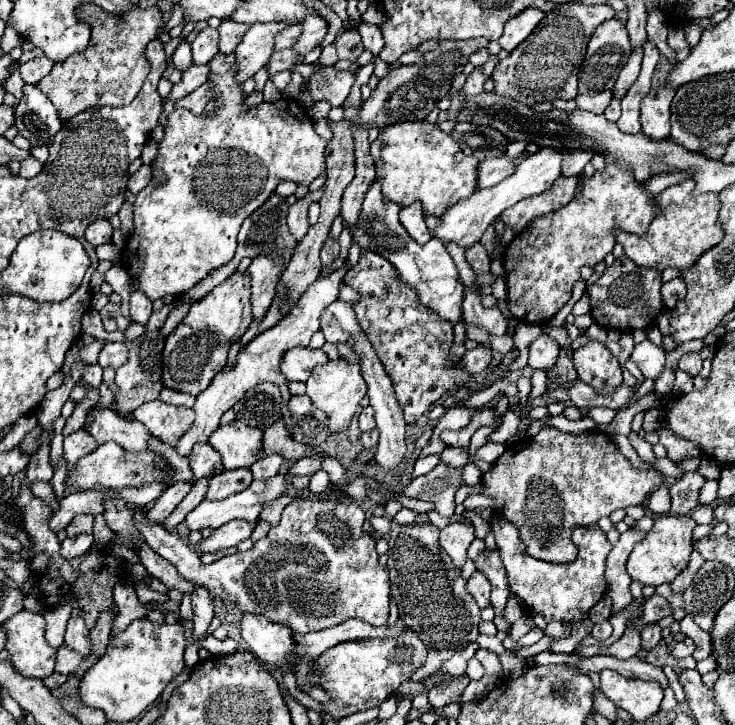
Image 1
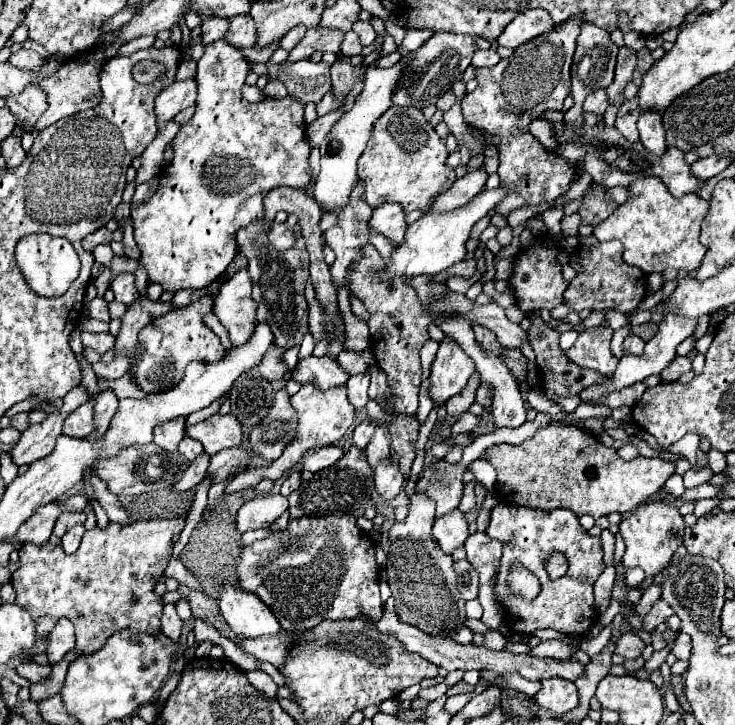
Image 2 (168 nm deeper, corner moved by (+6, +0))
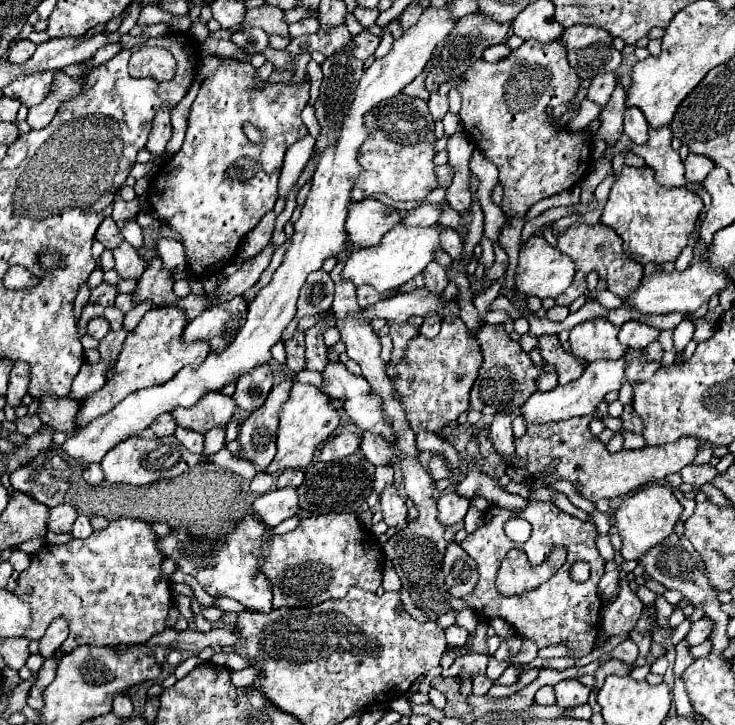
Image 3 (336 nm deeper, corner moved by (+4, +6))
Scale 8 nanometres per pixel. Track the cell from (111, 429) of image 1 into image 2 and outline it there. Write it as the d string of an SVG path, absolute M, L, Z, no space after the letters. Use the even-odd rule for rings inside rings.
M93 401L77 407L73 413L67 415L63 421L63 433L69 437L85 439L95 431L95 413L93 413Z

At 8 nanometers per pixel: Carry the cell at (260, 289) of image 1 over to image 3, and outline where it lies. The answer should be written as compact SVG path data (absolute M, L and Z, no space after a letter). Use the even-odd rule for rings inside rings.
M235 297L231 301L219 303L209 307L197 319L189 321L187 329L183 331L183 339L191 341L207 341L213 353L221 353L231 345L235 333L243 327L247 317L247 301L243 297Z

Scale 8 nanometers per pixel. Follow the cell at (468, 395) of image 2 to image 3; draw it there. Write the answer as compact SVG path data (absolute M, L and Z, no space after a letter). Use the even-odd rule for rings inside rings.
M495 281L490 288L484 293L476 295L473 299L473 304L478 311L481 323L484 324L484 317L490 311L490 304L498 297L501 285Z

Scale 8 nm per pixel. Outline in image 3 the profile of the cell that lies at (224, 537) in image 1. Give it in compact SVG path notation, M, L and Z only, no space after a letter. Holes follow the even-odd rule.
M283 487L257 497L253 503L253 511L265 525L275 527L283 519L293 517L299 511L297 501L297 491L293 487Z

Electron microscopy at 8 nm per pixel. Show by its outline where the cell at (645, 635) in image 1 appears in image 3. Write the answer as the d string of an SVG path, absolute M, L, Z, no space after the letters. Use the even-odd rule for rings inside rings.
M625 639L623 643L619 643L611 653L611 659L617 659L617 661L623 661L623 663L635 663L637 659L637 645L633 643L633 639Z

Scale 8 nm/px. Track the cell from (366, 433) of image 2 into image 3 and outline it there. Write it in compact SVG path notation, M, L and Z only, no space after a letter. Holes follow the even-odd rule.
M369 431L363 433L361 451L365 453L367 461L371 461L373 465L389 465L389 467L393 467L397 463L397 457L395 457L391 445L383 437L371 435Z

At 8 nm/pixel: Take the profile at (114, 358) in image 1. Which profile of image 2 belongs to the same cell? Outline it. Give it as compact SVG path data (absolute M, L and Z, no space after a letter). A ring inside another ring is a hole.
M83 333L81 335L83 339L83 345L85 347L93 347L97 353L107 353L109 349L113 349L115 345L115 337L111 333L99 333L99 335L93 335L93 333Z

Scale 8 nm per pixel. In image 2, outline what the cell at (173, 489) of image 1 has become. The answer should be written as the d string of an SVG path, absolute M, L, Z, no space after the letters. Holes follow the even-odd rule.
M203 453L199 459L195 459L195 461L187 467L187 471L185 471L185 475L179 479L179 483L173 485L173 491L185 493L185 491L193 489L193 487L195 487L195 485L205 477L207 467L209 467L209 455Z

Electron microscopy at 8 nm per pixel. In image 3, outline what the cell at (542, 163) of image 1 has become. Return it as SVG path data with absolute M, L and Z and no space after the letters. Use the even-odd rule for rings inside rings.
M397 225L395 229L391 229L391 233L383 235L383 241L379 245L353 251L349 255L349 259L345 261L341 277L351 281L357 287L371 285L375 291L385 293L385 291L401 287L405 281L419 275L427 267L427 263L433 261L435 249L439 249L437 225L433 225L433 227L403 227L403 225Z

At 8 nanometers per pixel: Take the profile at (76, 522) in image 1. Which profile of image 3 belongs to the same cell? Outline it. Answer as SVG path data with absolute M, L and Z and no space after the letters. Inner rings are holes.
M57 505L49 509L49 523L47 531L51 533L69 533L77 519L77 511L71 505Z

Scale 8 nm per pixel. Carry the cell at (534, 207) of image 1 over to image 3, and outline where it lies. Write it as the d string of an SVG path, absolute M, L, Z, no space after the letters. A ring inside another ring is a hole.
M525 41L511 57L499 63L487 63L483 59L475 61L459 79L447 81L451 89L457 89L463 97L461 105L461 123L467 133L475 139L477 149L485 159L489 159L499 169L499 183L503 185L501 211L505 217L525 217L525 213L541 199L561 193L583 179L589 171L591 159L591 139L583 133L561 133L555 129L555 121L569 109L571 99L579 93L581 79L567 63L567 53L561 41L543 45L539 41Z

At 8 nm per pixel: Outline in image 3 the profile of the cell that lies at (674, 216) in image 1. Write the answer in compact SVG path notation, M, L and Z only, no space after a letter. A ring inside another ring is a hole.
M625 165L611 187L601 223L617 231L623 239L625 253L637 263L663 263L679 257L701 209L703 201L695 193L687 189L665 189L655 181L655 173L649 167L637 169Z

